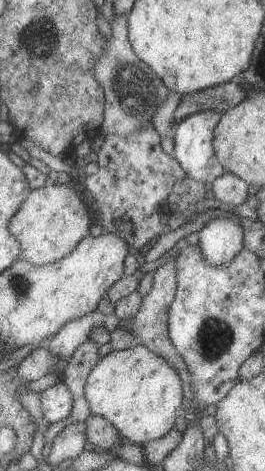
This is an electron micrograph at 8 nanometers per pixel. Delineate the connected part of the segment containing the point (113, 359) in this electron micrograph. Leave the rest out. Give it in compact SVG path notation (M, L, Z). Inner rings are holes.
M140 343L104 356L87 377L85 396L92 415L108 418L123 441L142 446L175 427L174 421L182 413L183 383L168 361Z

